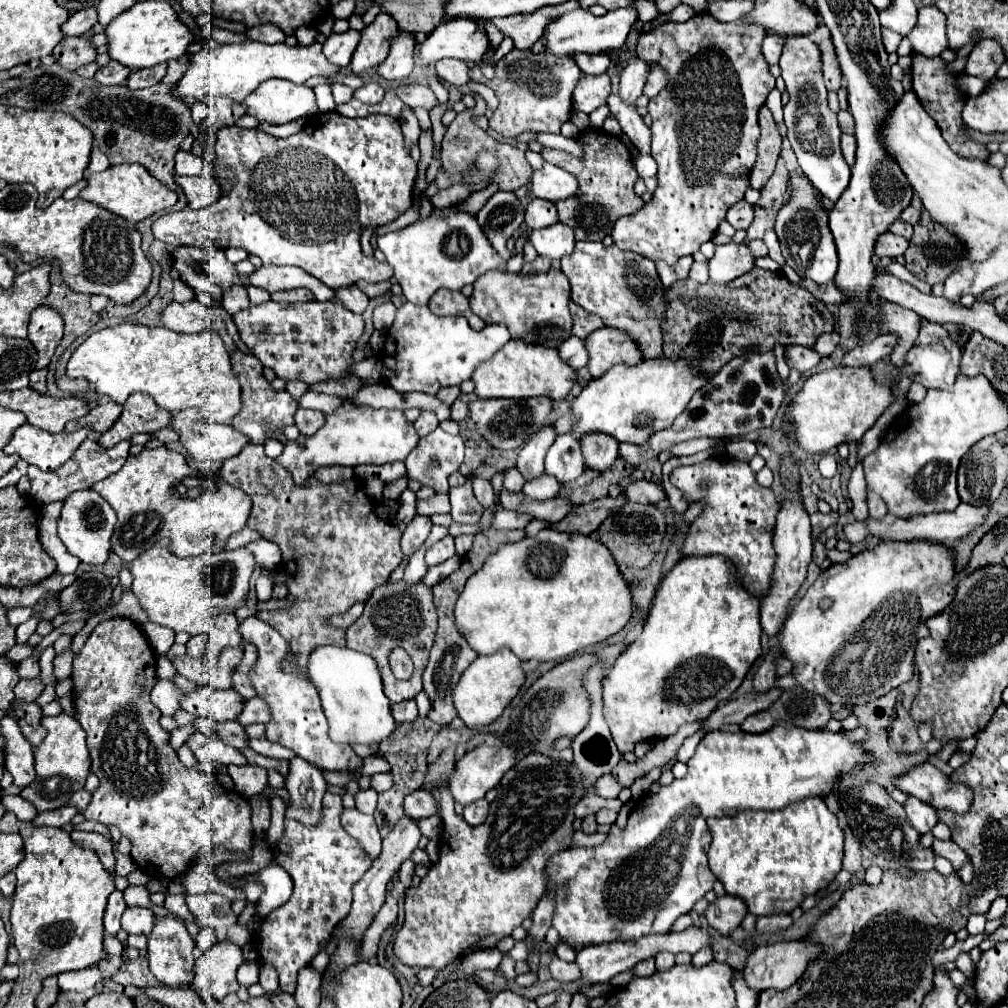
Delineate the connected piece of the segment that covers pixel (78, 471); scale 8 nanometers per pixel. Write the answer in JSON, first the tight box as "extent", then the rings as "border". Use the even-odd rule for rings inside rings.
{"extent":[28,440,130,504],"border":[[[84,440],[80,444],[80,448],[76,450],[76,454],[64,464],[60,466],[58,470],[54,472],[42,472],[40,468],[36,466],[30,466],[28,468],[28,478],[32,482],[32,492],[30,496],[38,502],[38,504],[50,504],[50,502],[56,502],[56,500],[64,500],[70,492],[76,492],[76,490],[84,490],[84,488],[90,488],[94,482],[100,482],[104,480],[106,476],[118,472],[126,458],[128,458],[128,448],[130,448],[130,442],[124,440],[112,448],[102,448],[98,442],[94,440]]]}

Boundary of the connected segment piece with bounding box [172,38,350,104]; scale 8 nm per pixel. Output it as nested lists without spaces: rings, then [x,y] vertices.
[[[246,38],[240,44],[220,44],[216,48],[204,46],[200,52],[190,56],[190,64],[178,84],[172,88],[172,96],[178,100],[194,98],[206,104],[206,98],[226,96],[234,102],[242,102],[248,94],[252,94],[258,84],[270,78],[290,80],[294,84],[304,84],[312,76],[330,76],[334,72],[350,72],[336,70],[330,62],[326,62],[322,54],[322,44],[312,46],[286,46],[286,44],[264,44]]]

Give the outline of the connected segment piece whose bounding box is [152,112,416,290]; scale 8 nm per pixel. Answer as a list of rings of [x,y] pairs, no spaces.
[[[322,112],[322,114],[316,114],[312,118],[306,120],[304,128],[294,134],[294,136],[288,136],[286,140],[280,140],[280,138],[274,138],[274,136],[268,136],[260,130],[242,130],[242,128],[236,128],[236,126],[226,126],[226,128],[220,128],[216,132],[216,174],[220,180],[226,180],[226,182],[232,182],[232,190],[228,192],[222,192],[220,198],[208,206],[208,208],[202,208],[202,210],[190,210],[190,208],[184,208],[180,212],[170,212],[170,214],[162,214],[154,224],[152,224],[152,232],[154,232],[154,238],[156,240],[162,240],[164,244],[170,244],[170,246],[196,246],[201,248],[209,248],[214,246],[215,248],[226,249],[230,246],[234,248],[243,248],[248,254],[254,254],[254,256],[260,256],[262,258],[262,264],[272,264],[272,266],[298,266],[302,268],[304,272],[312,274],[314,278],[318,278],[320,282],[324,282],[326,286],[330,286],[332,290],[334,288],[340,288],[340,286],[350,286],[358,280],[366,280],[366,282],[382,282],[382,280],[390,280],[392,276],[392,268],[380,268],[378,266],[378,260],[374,258],[366,258],[360,250],[360,244],[358,238],[362,234],[364,228],[368,226],[382,226],[382,224],[388,224],[392,220],[396,220],[400,214],[404,214],[410,204],[412,204],[412,186],[414,186],[414,178],[416,178],[416,162],[408,158],[406,150],[404,150],[404,140],[402,140],[402,126],[400,126],[400,120],[398,118],[392,118],[392,116],[380,116],[380,114],[374,114],[374,116],[366,116],[366,118],[346,118],[338,112]]]

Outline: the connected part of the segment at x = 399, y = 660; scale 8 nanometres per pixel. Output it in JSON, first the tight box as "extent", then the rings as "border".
{"extent":[390,650,412,680],"border":[[[394,650],[390,656],[390,666],[396,678],[406,680],[408,676],[412,676],[412,660],[408,658],[408,654],[404,654],[404,650]]]}

